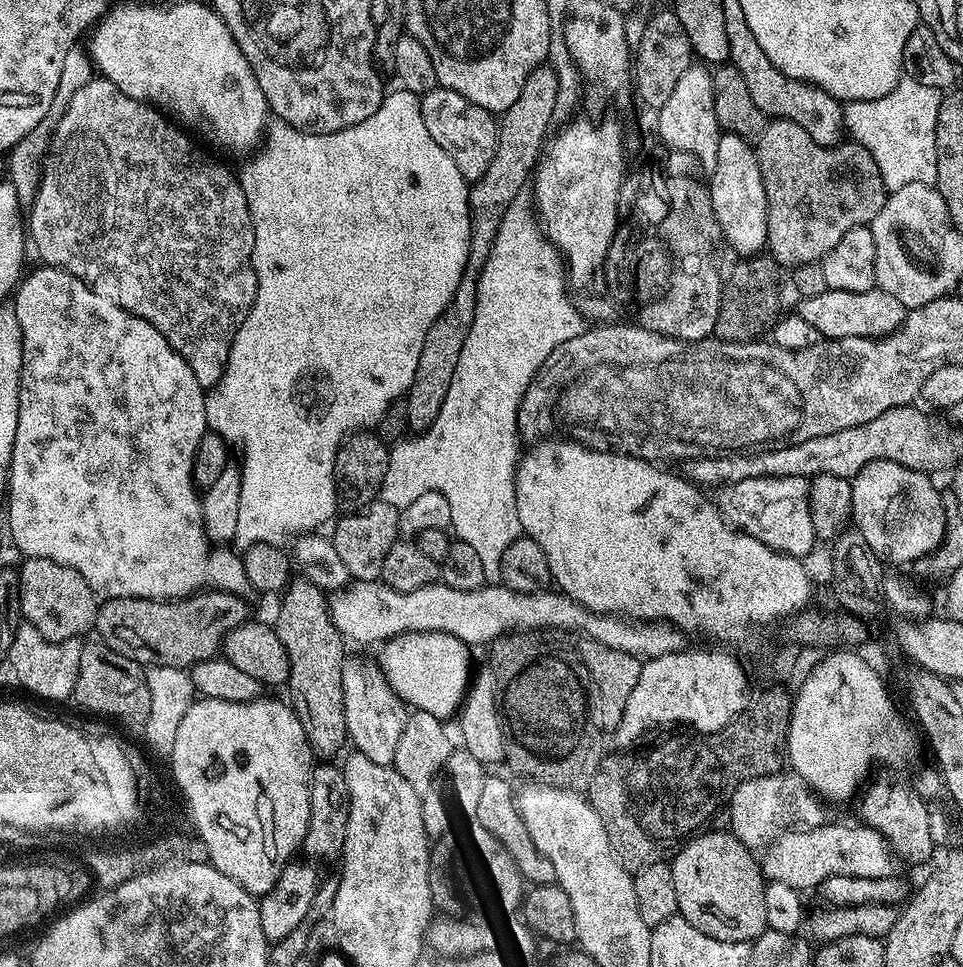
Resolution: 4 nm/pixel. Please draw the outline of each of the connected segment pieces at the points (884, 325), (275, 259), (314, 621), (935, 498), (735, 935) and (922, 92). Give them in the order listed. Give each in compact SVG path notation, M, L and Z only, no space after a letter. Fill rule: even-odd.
M881 288L865 292L829 290L818 298L803 298L799 301L798 315L829 340L838 338L876 338L888 336L905 318L906 310L894 294L886 294Z
M395 91L385 95L378 110L374 110L366 122L358 122L334 134L310 134L283 122L269 123L262 147L244 169L239 169L238 179L246 194L254 226L252 265L256 275L256 297L246 322L242 322L236 331L222 378L204 398L209 429L219 434L229 446L240 444L244 451L244 461L238 464L242 498L238 504L238 530L234 541L237 549L245 550L255 544L287 545L293 538L319 529L316 528L319 524L327 522L328 512L337 511L336 455L345 436L357 430L371 429L381 414L407 393L418 370L418 358L426 342L426 333L430 326L434 326L442 310L446 310L450 298L454 298L458 282L462 282L470 254L469 181L460 178L457 184L428 184L431 176L456 178L460 171L458 166L454 166L454 158L450 158L450 154L430 138L430 130L426 130L426 122L422 122L420 97L412 92ZM384 263L392 264L396 280L381 282L380 316L376 316L376 279L380 276L380 264Z
M296 578L283 593L280 613L274 627L286 654L290 658L290 674L286 691L290 707L302 722L308 742L317 753L332 752L342 738L348 736L344 721L344 695L342 694L342 666L346 659L346 641L332 621L328 611L329 597L314 582Z
M875 460L870 462L863 468L857 476L851 477L852 481L852 520L854 521L855 531L862 534L862 538L866 538L866 542L870 542L870 550L877 552L881 560L892 564L908 564L908 566L915 565L918 558L922 558L926 554L930 554L942 542L944 531L946 530L946 514L942 506L942 492L941 489L936 489L932 485L933 477L926 472L912 472L906 466L902 466L898 462L890 462L889 460Z
M710 836L697 840L684 855L677 860L674 887L678 894L677 906L679 915L689 920L698 930L702 930L710 938L718 938L722 942L754 942L768 928L766 914L766 898L764 890L766 877L761 871L758 860L752 856L753 849L747 848L739 838L728 836Z
M901 78L898 86L894 86L890 94L882 94L882 98L850 100L844 104L844 126L847 135L853 141L859 142L866 150L870 150L874 162L878 162L878 170L882 174L884 187L889 192L902 190L902 186L910 186L910 182L935 185L938 174L936 127L941 99L941 89L922 86L922 82L911 78Z

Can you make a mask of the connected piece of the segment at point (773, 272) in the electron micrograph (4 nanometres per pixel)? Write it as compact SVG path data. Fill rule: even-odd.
M770 254L745 256L735 262L737 264L733 266L732 273L726 276L715 335L735 346L744 346L759 341L763 332L764 335L771 333L772 327L781 319L780 296L772 287L782 268Z

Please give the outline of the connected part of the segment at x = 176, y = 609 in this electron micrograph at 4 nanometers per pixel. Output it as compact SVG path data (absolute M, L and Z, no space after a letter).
M201 590L179 600L143 600L142 598L114 598L104 600L97 610L95 631L100 631L99 639L110 645L118 654L128 656L141 666L153 668L191 669L203 660L213 659L223 649L224 640L235 628L249 623L249 601L233 592Z

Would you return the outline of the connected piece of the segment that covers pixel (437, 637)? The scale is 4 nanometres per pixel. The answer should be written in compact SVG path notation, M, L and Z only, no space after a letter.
M403 632L383 641L380 650L378 663L384 678L409 709L428 711L441 722L461 711L474 673L469 645L445 632Z

